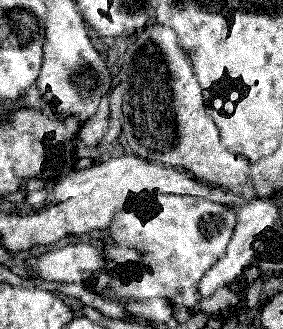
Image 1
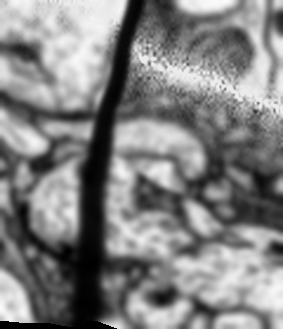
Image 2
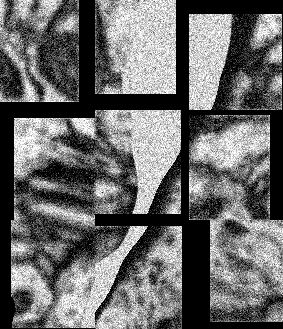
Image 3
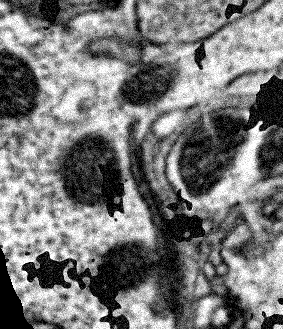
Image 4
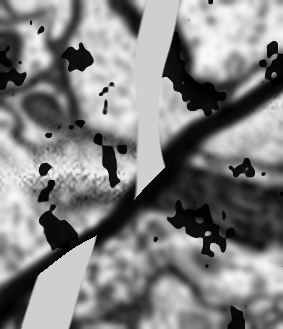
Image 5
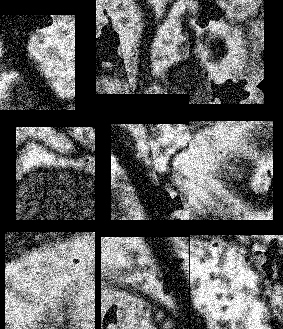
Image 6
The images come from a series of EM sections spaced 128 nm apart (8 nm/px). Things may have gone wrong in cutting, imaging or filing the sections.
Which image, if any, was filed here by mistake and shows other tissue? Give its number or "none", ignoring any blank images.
4

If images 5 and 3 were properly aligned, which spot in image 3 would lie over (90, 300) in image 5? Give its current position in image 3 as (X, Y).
(142, 325)

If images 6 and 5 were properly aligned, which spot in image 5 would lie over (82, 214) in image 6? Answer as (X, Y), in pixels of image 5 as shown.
(230, 219)

